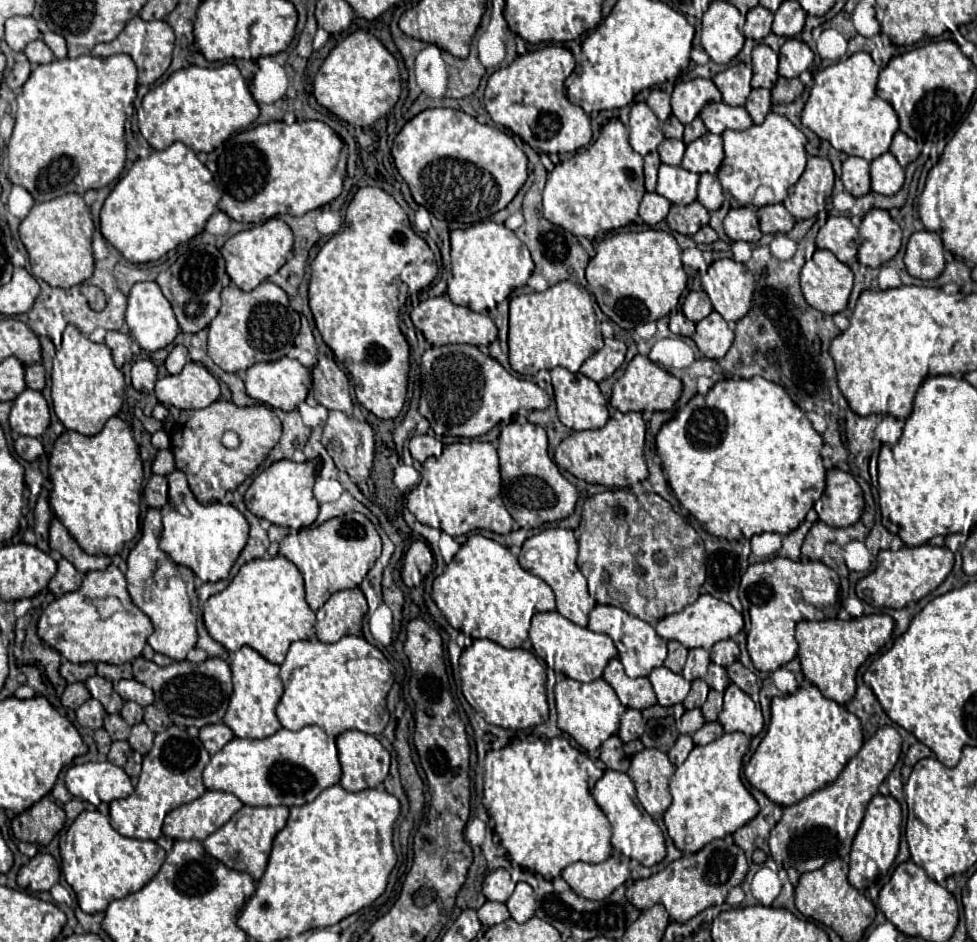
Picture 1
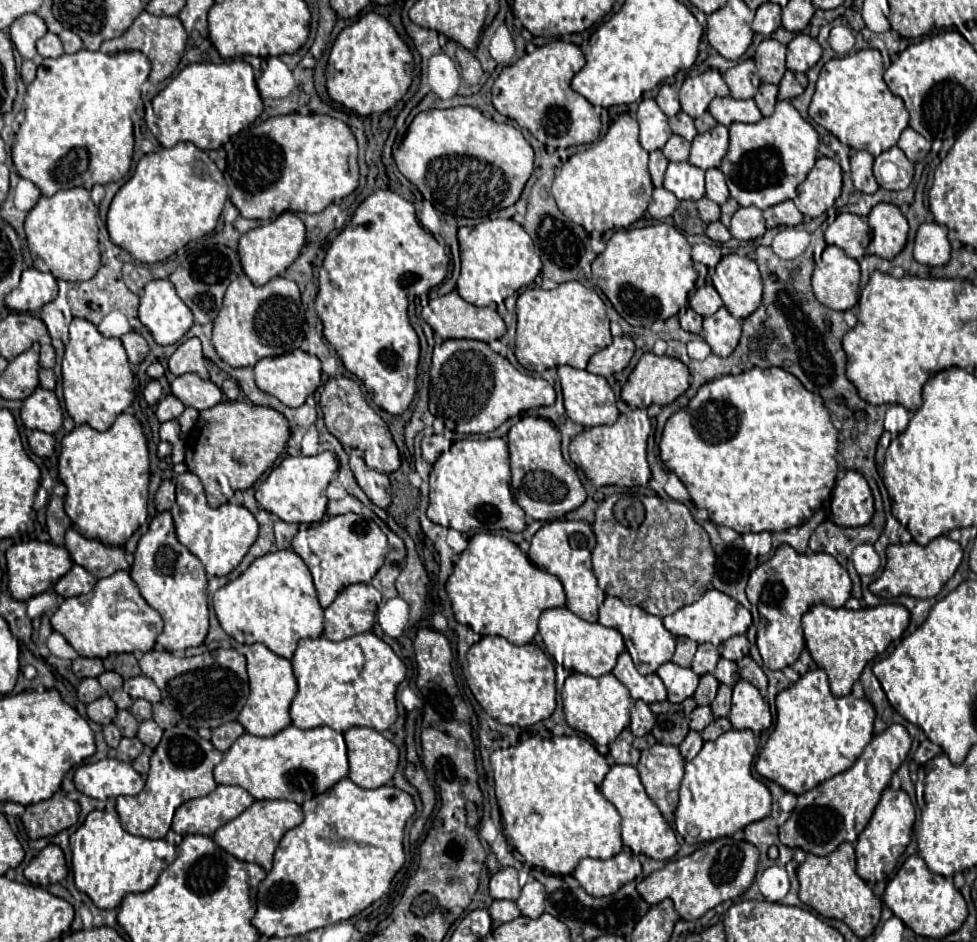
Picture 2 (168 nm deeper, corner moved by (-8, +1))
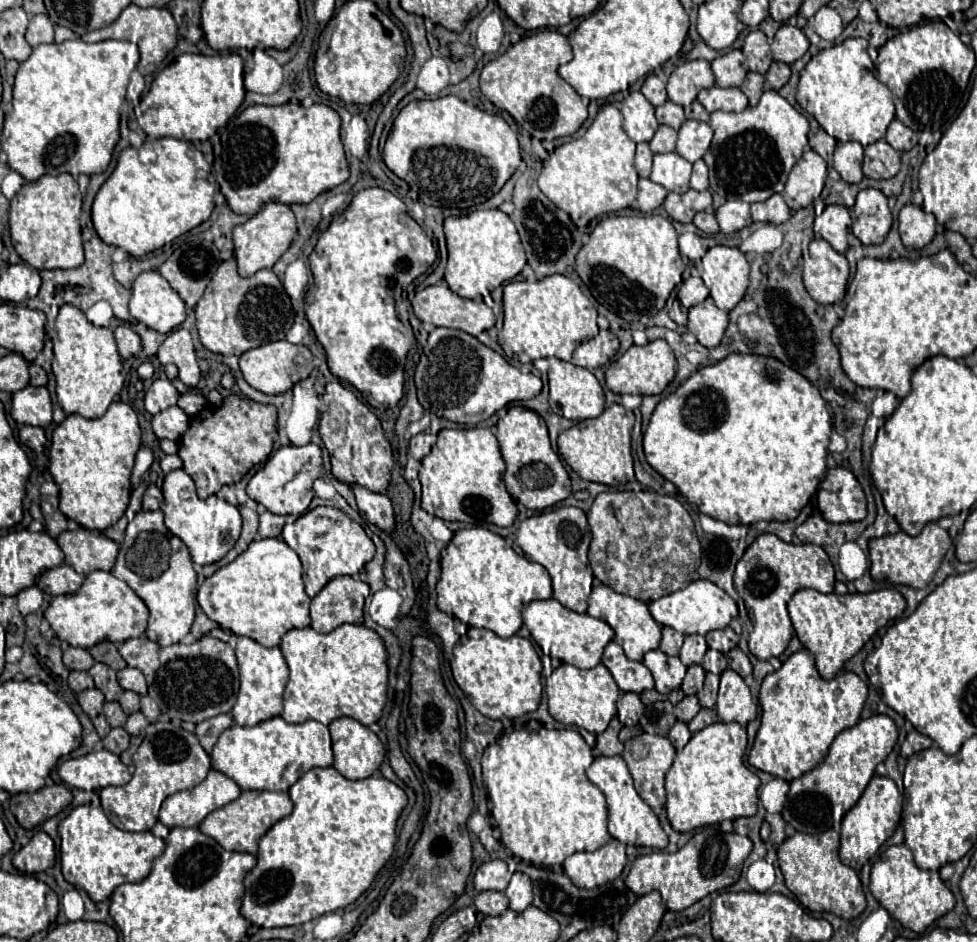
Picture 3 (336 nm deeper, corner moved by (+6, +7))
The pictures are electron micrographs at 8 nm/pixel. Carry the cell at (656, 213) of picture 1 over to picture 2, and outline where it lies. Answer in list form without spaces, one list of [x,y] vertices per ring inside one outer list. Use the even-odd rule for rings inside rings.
[[[656,188],[652,202],[648,206],[648,212],[656,220],[664,220],[676,210],[676,206],[678,206],[678,198],[672,192],[668,192],[666,188]]]

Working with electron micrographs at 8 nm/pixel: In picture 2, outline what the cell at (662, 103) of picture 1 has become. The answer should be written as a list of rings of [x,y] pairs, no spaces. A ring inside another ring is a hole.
[[[664,84],[664,86],[660,88],[660,92],[658,92],[658,96],[656,96],[656,102],[658,102],[658,106],[662,108],[662,112],[664,112],[666,116],[676,116],[676,114],[680,112],[678,92],[676,92],[672,86],[668,86],[668,84]]]

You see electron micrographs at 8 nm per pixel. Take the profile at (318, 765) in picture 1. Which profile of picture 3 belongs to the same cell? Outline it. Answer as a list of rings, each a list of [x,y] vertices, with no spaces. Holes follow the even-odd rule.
[[[276,716],[252,728],[232,726],[220,734],[212,750],[212,768],[230,776],[242,790],[288,790],[304,772],[318,768],[318,766],[332,766],[332,746],[330,746],[328,726],[316,720],[308,720],[302,724],[290,724],[284,718]]]

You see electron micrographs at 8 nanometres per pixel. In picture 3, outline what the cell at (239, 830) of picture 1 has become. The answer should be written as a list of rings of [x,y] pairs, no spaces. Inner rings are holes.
[[[244,790],[240,798],[234,802],[210,812],[202,824],[198,826],[206,836],[212,836],[222,848],[234,850],[234,852],[248,852],[256,854],[260,838],[266,834],[270,826],[274,826],[278,820],[286,818],[292,812],[294,804],[288,796],[288,792],[256,792],[256,790]]]

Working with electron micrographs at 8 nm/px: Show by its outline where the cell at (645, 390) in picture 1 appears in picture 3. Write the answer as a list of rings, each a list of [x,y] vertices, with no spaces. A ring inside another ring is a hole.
[[[654,340],[646,346],[628,348],[606,370],[606,386],[616,394],[660,394],[674,378],[676,358],[666,340]]]

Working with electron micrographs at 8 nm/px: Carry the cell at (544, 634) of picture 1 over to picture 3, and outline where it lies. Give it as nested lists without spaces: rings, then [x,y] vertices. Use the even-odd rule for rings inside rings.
[[[554,598],[530,602],[526,606],[526,610],[522,612],[522,618],[524,618],[524,624],[528,626],[534,642],[542,648],[544,654],[554,656],[554,658],[558,658],[566,664],[572,664],[576,668],[582,668],[582,670],[598,666],[602,660],[602,650],[614,638],[614,630],[604,620],[568,610]]]

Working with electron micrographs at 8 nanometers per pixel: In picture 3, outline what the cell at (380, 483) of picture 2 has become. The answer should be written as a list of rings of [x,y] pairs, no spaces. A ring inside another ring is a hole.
[[[354,484],[352,490],[354,490],[354,496],[356,496],[358,508],[366,514],[366,518],[374,526],[384,530],[386,534],[392,534],[396,530],[396,524],[394,524],[394,508],[392,508],[390,498],[384,496],[384,494],[370,492],[370,490],[366,490],[358,484]]]

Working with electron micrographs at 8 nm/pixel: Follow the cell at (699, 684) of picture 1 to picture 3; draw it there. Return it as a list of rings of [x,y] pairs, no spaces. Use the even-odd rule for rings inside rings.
[[[698,664],[688,666],[686,678],[682,682],[684,694],[696,694],[696,692],[700,692],[702,684],[704,684],[704,670],[702,670],[702,666],[698,666]]]

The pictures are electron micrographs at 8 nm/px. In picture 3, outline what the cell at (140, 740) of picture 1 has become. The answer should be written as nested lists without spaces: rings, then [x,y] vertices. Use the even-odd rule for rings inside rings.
[[[134,712],[134,714],[128,716],[124,728],[126,728],[130,734],[140,736],[140,734],[146,730],[146,726],[148,726],[148,720],[144,718],[144,714],[142,714],[142,712]]]

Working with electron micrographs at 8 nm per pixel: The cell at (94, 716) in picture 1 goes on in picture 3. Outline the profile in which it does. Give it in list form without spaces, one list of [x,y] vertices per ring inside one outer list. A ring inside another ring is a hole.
[[[90,688],[78,694],[78,702],[82,706],[82,710],[90,716],[96,718],[98,714],[102,714],[102,706],[104,706],[104,694],[98,688]]]

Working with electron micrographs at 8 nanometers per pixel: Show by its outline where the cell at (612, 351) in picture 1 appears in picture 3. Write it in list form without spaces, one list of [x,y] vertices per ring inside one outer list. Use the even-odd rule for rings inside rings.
[[[600,330],[598,336],[582,342],[572,356],[572,364],[588,370],[604,366],[618,352],[618,338],[610,330]]]

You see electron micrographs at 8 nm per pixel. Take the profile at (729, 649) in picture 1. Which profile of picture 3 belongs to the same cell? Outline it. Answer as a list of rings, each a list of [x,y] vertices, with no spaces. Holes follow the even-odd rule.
[[[722,628],[722,630],[712,630],[706,634],[706,642],[710,648],[728,654],[734,646],[738,646],[738,636],[732,628]]]

